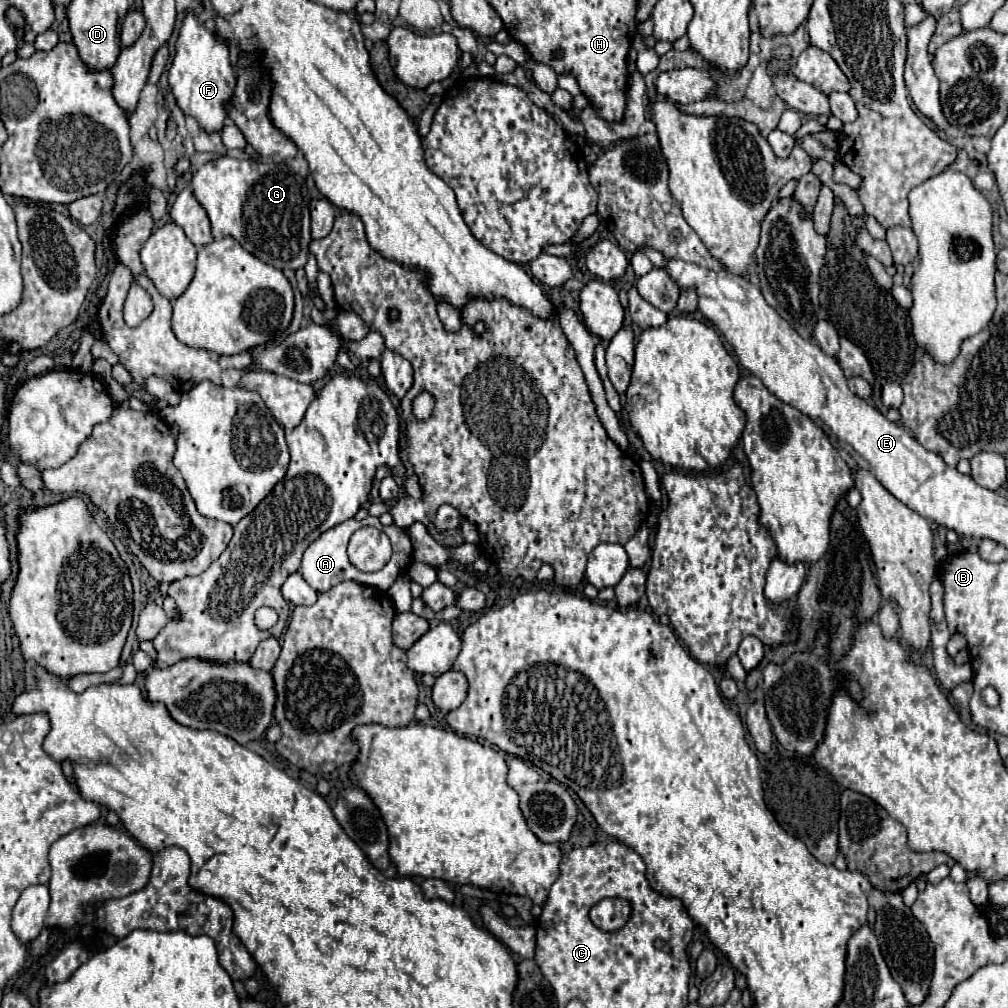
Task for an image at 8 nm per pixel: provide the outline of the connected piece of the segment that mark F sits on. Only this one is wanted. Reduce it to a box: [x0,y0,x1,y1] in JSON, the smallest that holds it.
[169,13,235,133]

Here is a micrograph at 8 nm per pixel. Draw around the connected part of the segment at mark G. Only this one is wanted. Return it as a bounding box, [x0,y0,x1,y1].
[191,155,311,269]

